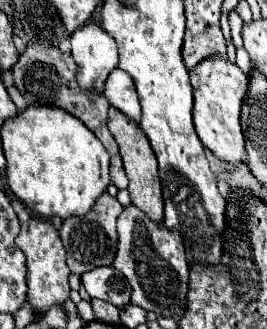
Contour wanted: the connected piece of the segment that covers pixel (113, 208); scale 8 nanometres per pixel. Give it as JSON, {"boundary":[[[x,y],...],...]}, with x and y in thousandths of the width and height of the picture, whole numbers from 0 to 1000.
{"boundary":[[[386,587],[356,623],[341,629],[341,641],[311,660],[266,660],[251,672],[236,672],[221,720],[243,745],[251,763],[251,805],[273,830],[311,836],[333,818],[378,812],[378,805],[416,805],[431,787],[431,757],[438,757],[438,702],[431,702],[431,672],[446,660],[446,647],[461,641],[461,623],[416,599],[408,587]]]}

